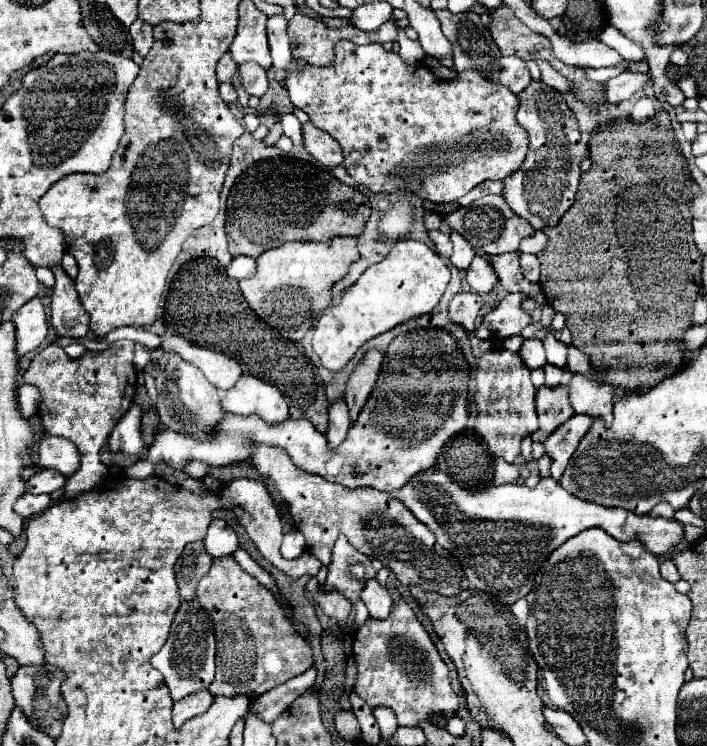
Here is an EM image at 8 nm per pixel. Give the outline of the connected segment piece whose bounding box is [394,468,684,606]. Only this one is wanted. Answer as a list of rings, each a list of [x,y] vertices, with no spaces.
[[[430,468],[418,472],[400,490],[394,492],[398,500],[426,524],[438,544],[446,548],[462,566],[472,588],[490,594],[502,606],[512,606],[524,598],[532,586],[534,576],[548,560],[548,556],[568,538],[588,528],[602,528],[618,542],[640,540],[656,556],[668,554],[684,538],[684,528],[674,518],[638,516],[622,508],[604,508],[570,496],[552,478],[542,478],[536,488],[518,484],[464,488],[442,470]]]

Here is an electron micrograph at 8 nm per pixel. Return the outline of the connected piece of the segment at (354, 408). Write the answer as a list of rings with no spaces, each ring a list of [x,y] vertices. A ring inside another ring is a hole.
[[[370,350],[364,360],[356,366],[354,374],[348,380],[348,390],[346,390],[346,404],[348,404],[348,412],[350,412],[350,422],[354,424],[360,410],[364,408],[370,392],[374,390],[374,384],[378,380],[378,372],[382,366],[382,354],[376,350]]]

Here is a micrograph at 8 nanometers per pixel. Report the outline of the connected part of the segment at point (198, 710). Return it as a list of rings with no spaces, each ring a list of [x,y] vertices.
[[[206,690],[206,692],[194,692],[194,696],[186,696],[180,702],[174,702],[172,708],[172,720],[176,728],[182,728],[182,724],[198,714],[204,714],[210,704],[212,704],[214,696]]]

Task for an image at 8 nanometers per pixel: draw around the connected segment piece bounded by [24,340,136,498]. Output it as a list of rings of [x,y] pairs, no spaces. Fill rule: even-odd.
[[[130,340],[114,342],[104,352],[86,352],[78,360],[70,360],[60,346],[50,344],[34,356],[30,368],[24,372],[24,382],[40,390],[42,400],[38,406],[38,414],[42,418],[46,434],[70,440],[80,452],[78,472],[67,477],[64,498],[74,498],[100,484],[92,482],[92,440],[104,440],[106,428],[114,426],[132,404],[136,384],[136,370],[134,364],[130,364],[132,356],[134,342]]]

